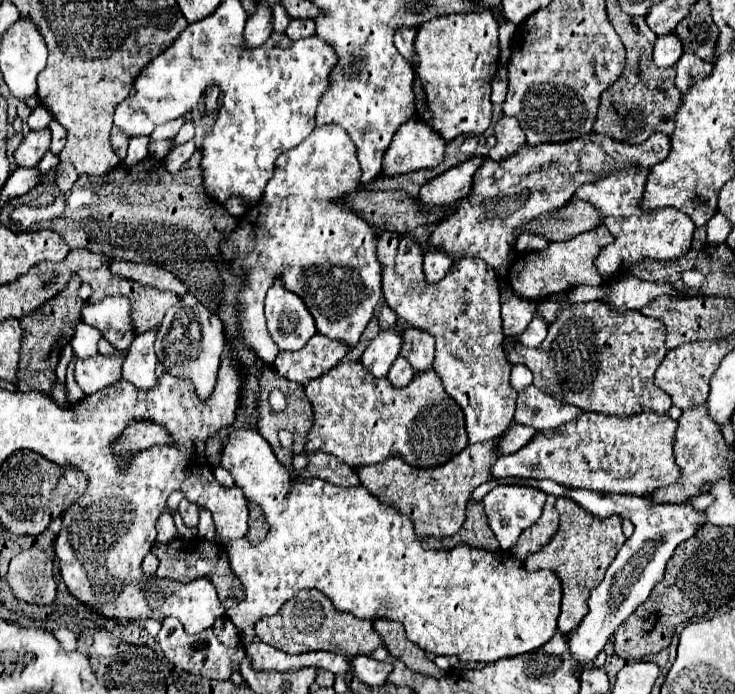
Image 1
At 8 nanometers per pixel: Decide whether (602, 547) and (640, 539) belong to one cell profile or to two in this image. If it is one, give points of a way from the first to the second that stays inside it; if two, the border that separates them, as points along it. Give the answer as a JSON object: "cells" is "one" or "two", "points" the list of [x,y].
{"cells":"two","points":[[580,624],[584,616],[589,612],[589,595],[594,588],[597,588],[602,583],[607,569],[616,559],[619,550],[627,538]]}

